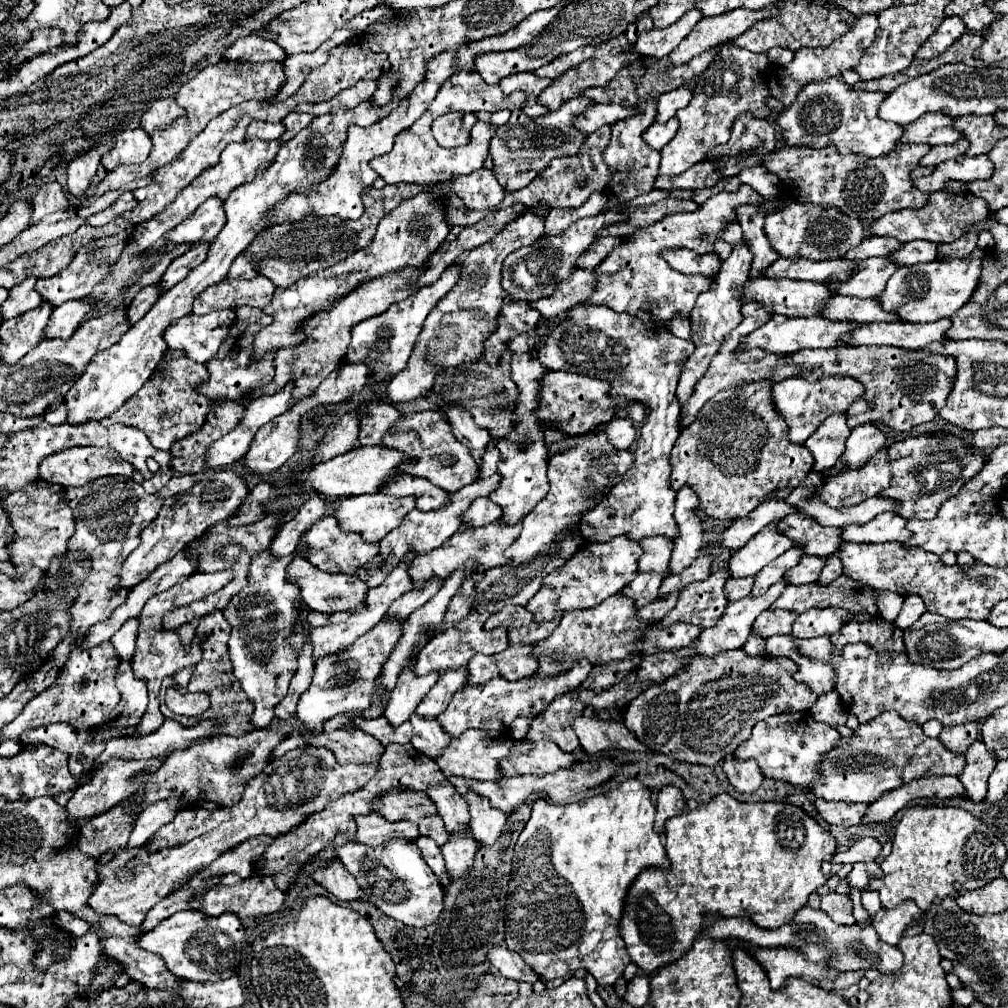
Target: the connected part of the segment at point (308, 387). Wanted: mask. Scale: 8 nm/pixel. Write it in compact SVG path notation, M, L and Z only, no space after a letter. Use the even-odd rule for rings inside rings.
M404 268L404 270L396 270L392 274L374 278L370 282L364 282L362 286L352 290L344 298L344 302L338 302L338 306L334 306L334 310L330 310L326 314L318 314L318 318L310 318L310 322L306 322L306 340L290 350L278 350L278 354L274 356L276 376L266 388L258 390L258 394L272 394L274 390L278 390L278 386L284 386L286 382L290 382L290 378L298 378L298 394L294 394L296 402L300 402L302 398L312 394L316 390L316 386L322 382L322 378L326 378L334 370L334 366L338 366L338 362L344 358L346 348L350 344L350 330L358 322L378 316L382 312L386 312L390 304L400 302L402 298L408 298L410 294L414 294L416 292L414 284L418 282L418 278L424 272L426 272L426 268Z

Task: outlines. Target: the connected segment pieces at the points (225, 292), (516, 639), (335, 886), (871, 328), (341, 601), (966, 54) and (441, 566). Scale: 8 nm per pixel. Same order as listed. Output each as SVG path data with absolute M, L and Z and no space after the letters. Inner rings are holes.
M258 276L250 282L238 280L238 282L218 282L204 290L194 300L194 314L208 314L210 310L222 310L222 308L238 308L238 306L252 306L252 308L266 308L272 302L276 286L266 278Z
M558 612L558 614L556 614L556 618L554 618L554 620L550 620L550 622L532 622L532 624L528 624L528 626L512 628L512 630L508 632L510 642L512 642L512 644L540 642L542 638L550 636L550 632L554 632L554 628L556 628L556 626L558 626L558 622L560 622L560 616L562 616L562 612Z
M330 860L326 866L312 872L312 878L322 884L330 894L334 894L338 900L358 900L360 898L360 886L356 878L350 876L350 872L342 866L338 860Z
M942 318L938 322L926 322L926 324L912 324L912 322L874 322L874 324L862 324L854 334L848 334L844 338L850 346L862 346L862 344L876 344L876 346L900 346L900 348L926 348L932 342L946 342L950 340L946 332L950 330L950 318Z
M296 556L292 564L288 566L288 578L294 580L300 590L302 590L302 602L316 612L348 612L348 614L360 614L366 610L366 594L368 586L362 582L358 576L348 576L348 574L328 574L312 566L304 556Z
M964 32L962 38L958 38L958 42L954 42L950 46L950 50L946 50L946 54L940 54L934 60L918 60L918 76L928 74L930 70L948 64L948 62L964 62L968 66L982 66L982 60L974 58L974 50L980 48L984 44L984 36L980 34L972 34L972 32Z
M490 522L482 528L460 528L452 538L448 538L442 546L414 558L412 566L410 566L410 578L414 582L414 586L422 586L424 578L430 576L438 576L438 578L446 578L450 576L454 570L462 570L466 566L480 566L480 568L494 568L494 566L504 566L510 560L504 556L504 550L518 538L520 534L520 522L516 524L506 524L506 522Z

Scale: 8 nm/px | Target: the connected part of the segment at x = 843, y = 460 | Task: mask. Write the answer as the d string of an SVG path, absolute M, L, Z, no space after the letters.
M872 422L860 424L850 432L846 450L836 460L836 464L818 474L824 478L830 478L830 476L842 474L844 470L858 470L864 464L868 464L876 452L880 452L884 448L888 448L888 436Z

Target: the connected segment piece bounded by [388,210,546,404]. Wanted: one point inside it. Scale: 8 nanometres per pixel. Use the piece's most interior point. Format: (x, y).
(449, 337)

